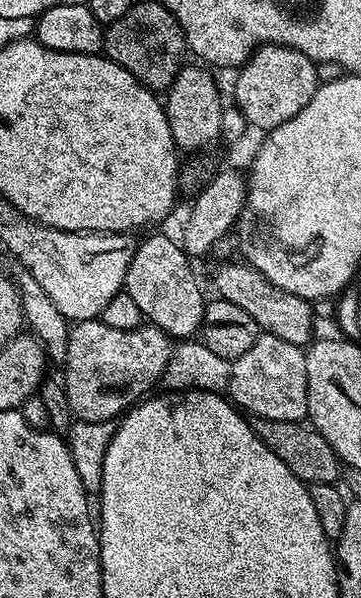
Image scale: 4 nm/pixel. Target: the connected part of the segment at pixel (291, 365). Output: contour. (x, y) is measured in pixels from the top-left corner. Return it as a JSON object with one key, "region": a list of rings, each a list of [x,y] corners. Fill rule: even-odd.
{"region":[[[262,333],[243,356],[239,356],[231,363],[227,394],[233,405],[244,411],[246,415],[267,420],[283,420],[284,422],[305,422],[308,419],[307,360],[302,347],[287,344],[287,340],[279,340],[279,336]]]}

